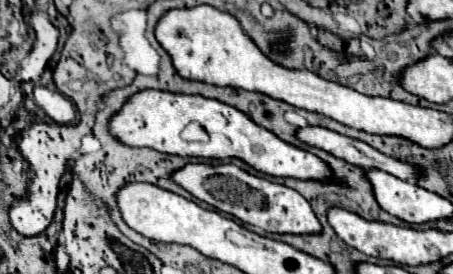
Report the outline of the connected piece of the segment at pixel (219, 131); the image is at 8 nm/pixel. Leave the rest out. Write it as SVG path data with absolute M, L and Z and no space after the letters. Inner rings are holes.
M142 90L132 94L130 98L124 100L122 108L110 116L108 120L108 132L118 140L124 142L126 146L148 146L158 152L166 154L180 154L180 156L202 156L202 158L240 158L252 168L270 174L270 176L292 176L292 178L302 178L302 180L328 180L330 178L330 168L324 164L320 158L314 154L294 148L286 142L282 142L278 136L272 132L264 130L262 126L254 124L244 112L222 104L218 100L210 100L204 96L190 96L190 94L176 94L176 92L166 92L166 90ZM188 124L198 124L206 132L206 140L186 140L182 136L184 128Z

